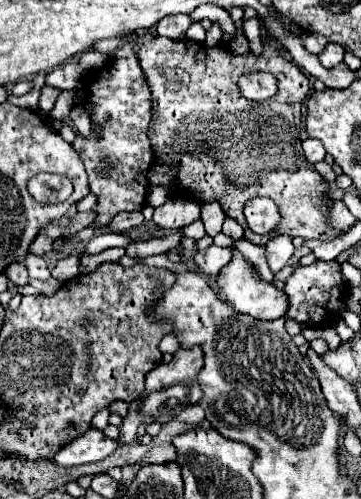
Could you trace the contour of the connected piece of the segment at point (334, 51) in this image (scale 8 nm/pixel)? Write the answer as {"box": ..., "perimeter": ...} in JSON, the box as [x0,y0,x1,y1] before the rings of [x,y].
{"box":[319,44,345,68],"perimeter":[[[327,44],[325,46],[325,50],[319,54],[319,60],[321,60],[321,64],[325,66],[325,68],[333,68],[335,64],[339,64],[341,60],[343,60],[343,54],[345,54],[345,50],[339,46],[339,44]]]}

